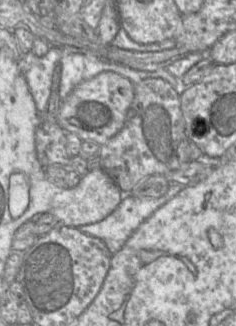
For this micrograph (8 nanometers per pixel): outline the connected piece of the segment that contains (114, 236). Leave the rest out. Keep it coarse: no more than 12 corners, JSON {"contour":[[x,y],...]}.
{"contour":[[171,183],[159,198],[124,194],[100,222],[78,227],[112,255],[185,186]]}

